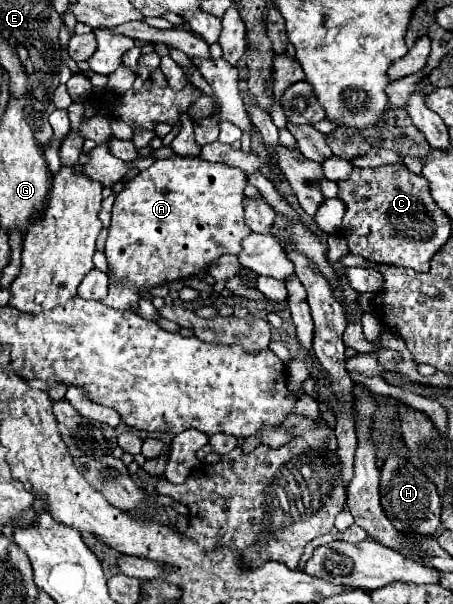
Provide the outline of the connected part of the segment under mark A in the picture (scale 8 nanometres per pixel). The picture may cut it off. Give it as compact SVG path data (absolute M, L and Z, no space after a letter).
M166 158L158 160L138 176L128 180L126 188L116 196L112 208L110 234L106 240L106 258L110 268L108 296L100 300L114 310L134 312L142 300L142 292L150 292L162 284L188 280L208 270L224 254L240 254L240 242L252 234L244 222L244 202L248 180L242 170L224 166L222 162L208 162L204 158Z

